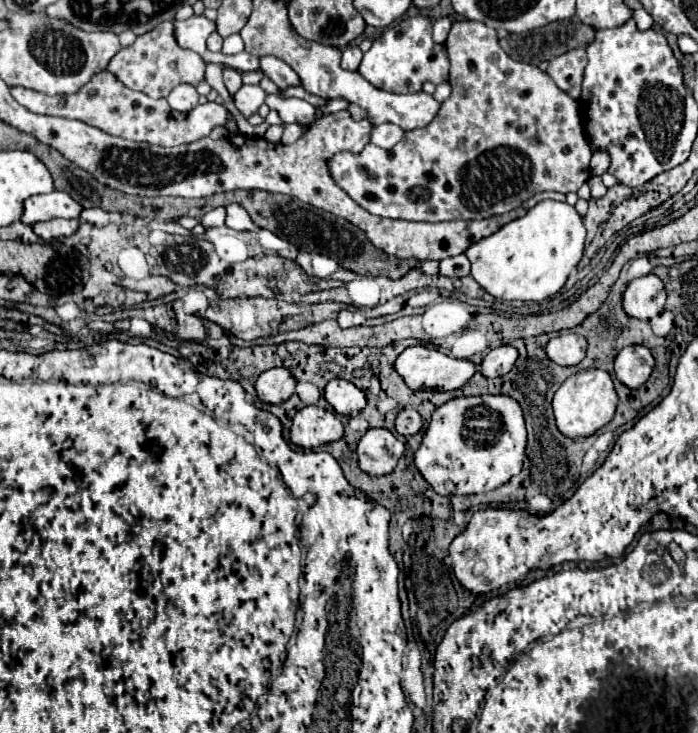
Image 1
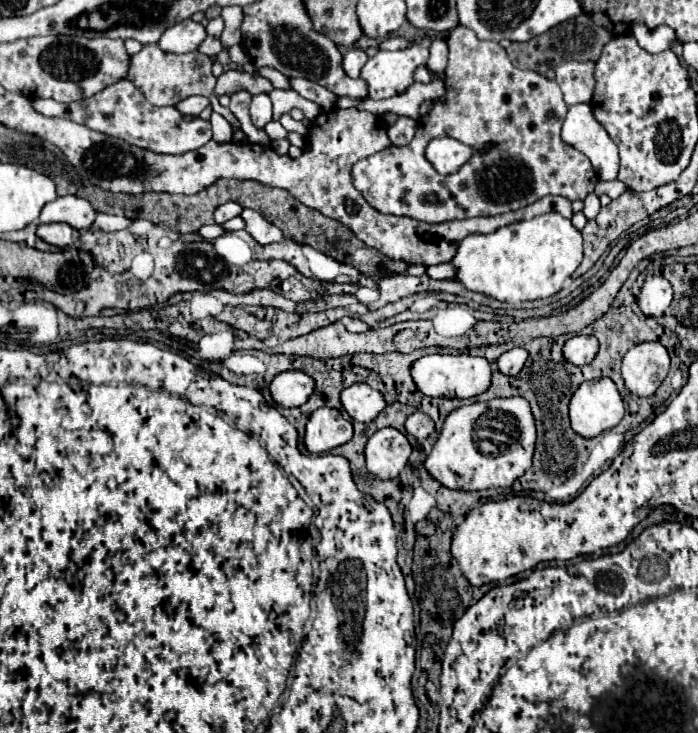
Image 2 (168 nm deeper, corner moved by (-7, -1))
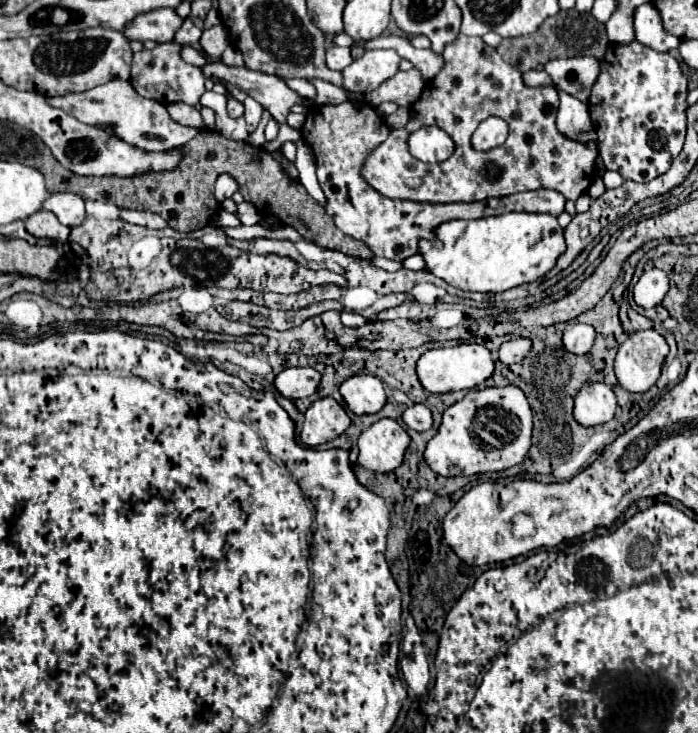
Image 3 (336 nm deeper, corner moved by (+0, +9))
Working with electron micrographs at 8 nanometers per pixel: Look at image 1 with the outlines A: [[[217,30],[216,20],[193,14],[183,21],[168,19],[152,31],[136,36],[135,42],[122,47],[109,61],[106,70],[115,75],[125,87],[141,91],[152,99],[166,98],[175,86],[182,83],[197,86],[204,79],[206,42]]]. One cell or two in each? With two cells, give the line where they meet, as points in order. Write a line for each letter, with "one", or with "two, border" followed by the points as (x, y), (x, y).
A: two, border (175, 21), (173, 23), (173, 34), (176, 42), (184, 48), (195, 50), (203, 58)

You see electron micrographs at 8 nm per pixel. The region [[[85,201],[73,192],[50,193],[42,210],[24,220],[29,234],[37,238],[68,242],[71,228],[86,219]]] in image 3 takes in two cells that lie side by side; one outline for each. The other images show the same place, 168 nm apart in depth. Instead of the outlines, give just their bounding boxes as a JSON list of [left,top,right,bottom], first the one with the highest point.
[[42,192,86,228],[24,209,71,243]]

